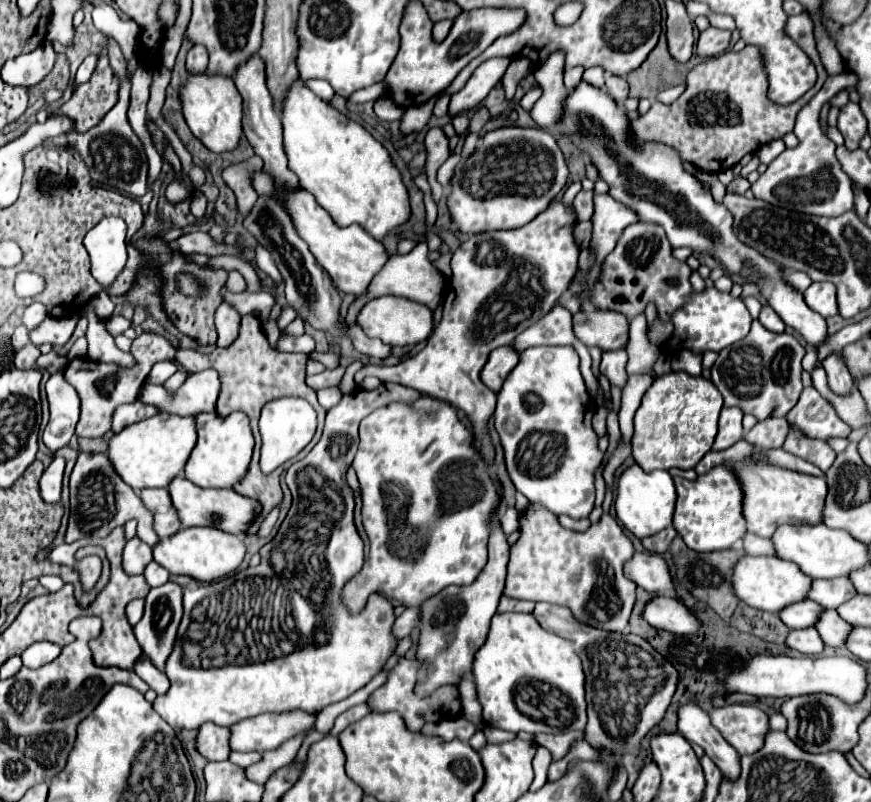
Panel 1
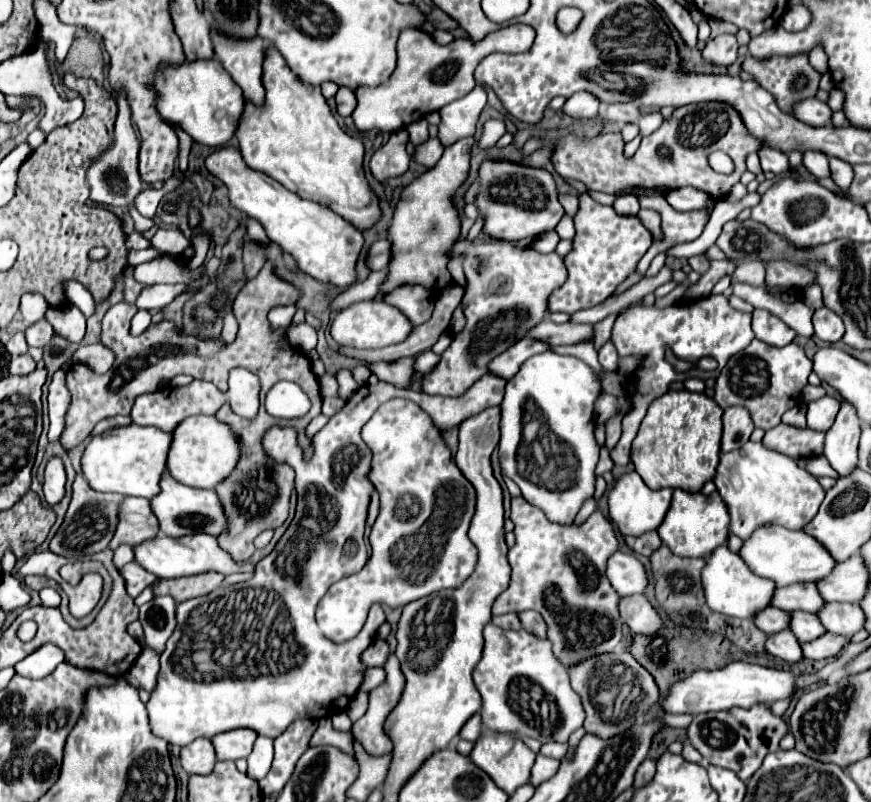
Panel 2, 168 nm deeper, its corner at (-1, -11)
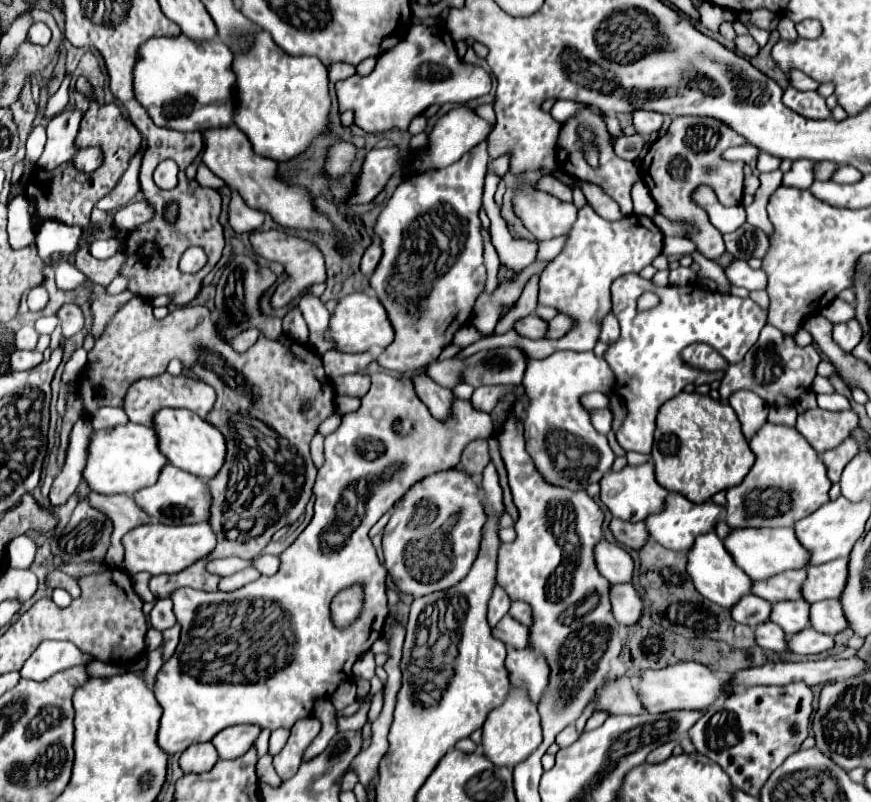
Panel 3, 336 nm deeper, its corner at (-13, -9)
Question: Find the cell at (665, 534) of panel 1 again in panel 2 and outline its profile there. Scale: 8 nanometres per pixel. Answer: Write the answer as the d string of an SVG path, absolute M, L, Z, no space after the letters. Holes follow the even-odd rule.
M646 532L644 536L626 536L624 542L632 548L632 552L642 554L642 556L650 556L658 546L662 546L660 538L656 532Z

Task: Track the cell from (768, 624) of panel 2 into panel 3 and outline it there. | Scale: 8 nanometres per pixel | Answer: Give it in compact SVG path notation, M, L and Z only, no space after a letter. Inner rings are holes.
M748 594L748 598L742 598L732 608L732 618L736 618L736 622L740 624L748 624L756 628L770 620L770 612L772 612L772 604L768 604L764 598Z

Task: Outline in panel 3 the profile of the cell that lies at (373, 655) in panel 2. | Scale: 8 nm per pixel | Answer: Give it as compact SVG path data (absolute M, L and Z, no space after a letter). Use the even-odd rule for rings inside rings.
M368 650L368 652L354 664L354 676L356 676L356 678L364 678L364 680L372 680L372 678L374 678L374 670L376 670L374 652Z

